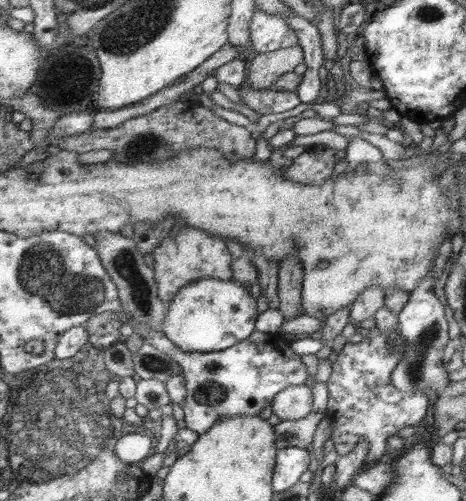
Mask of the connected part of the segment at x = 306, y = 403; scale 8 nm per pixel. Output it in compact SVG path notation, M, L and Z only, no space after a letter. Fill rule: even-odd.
M307 385L289 386L272 399L272 413L280 420L296 420L308 416L312 410L312 389Z

